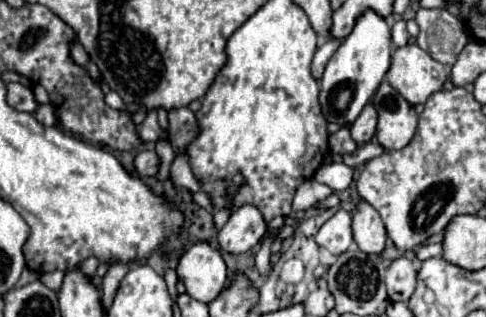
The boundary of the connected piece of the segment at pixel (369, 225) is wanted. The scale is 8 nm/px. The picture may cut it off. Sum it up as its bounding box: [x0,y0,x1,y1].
[351,201,387,253]

